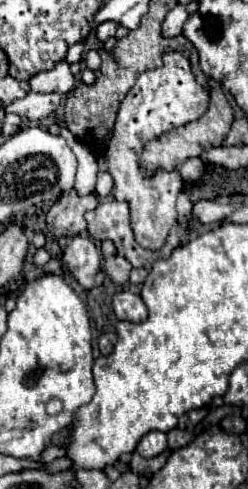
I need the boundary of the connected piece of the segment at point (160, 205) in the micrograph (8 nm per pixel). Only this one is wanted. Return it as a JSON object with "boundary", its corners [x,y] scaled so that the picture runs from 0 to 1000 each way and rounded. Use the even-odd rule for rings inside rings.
{"boundary":[[[722,106],[657,110],[657,135],[593,143],[552,155],[544,176],[512,188],[504,204],[480,217],[456,282],[423,307],[423,335],[440,356],[464,368],[456,405],[504,409],[528,425],[528,466],[552,499],[601,511],[641,511],[665,499],[665,487],[690,462],[714,454],[706,413],[738,389],[738,368],[722,352],[633,348],[617,364],[593,364],[560,339],[552,307],[577,294],[641,274],[681,270],[706,258],[762,254],[827,233],[843,213],[843,188],[786,168],[762,123]]]}

